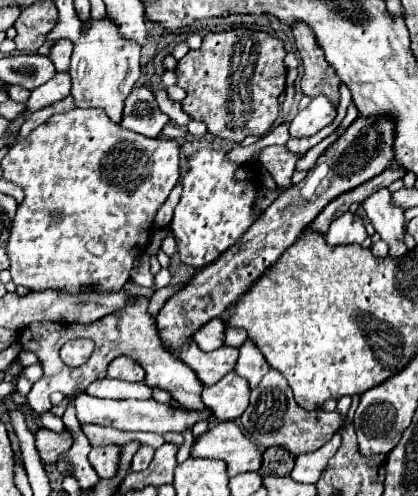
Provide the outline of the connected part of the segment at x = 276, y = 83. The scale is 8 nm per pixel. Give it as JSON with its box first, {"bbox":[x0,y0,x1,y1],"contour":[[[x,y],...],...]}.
{"bbox":[176,28,286,144],"contour":[[[232,28],[224,32],[208,32],[202,40],[202,48],[190,50],[176,66],[178,86],[186,90],[186,98],[182,100],[182,108],[198,122],[208,126],[208,132],[226,138],[230,142],[240,144],[248,134],[262,136],[266,134],[280,114],[278,96],[286,88],[286,66],[284,66],[284,42],[268,32],[248,30],[248,28]]]}

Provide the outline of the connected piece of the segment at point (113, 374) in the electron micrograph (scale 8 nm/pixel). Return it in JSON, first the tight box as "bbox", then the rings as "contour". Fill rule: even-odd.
{"bbox":[106,356,144,382],"contour":[[[118,356],[116,360],[110,362],[108,366],[108,376],[106,378],[116,378],[116,380],[126,380],[126,382],[142,382],[144,380],[144,370],[134,362],[132,358]]]}

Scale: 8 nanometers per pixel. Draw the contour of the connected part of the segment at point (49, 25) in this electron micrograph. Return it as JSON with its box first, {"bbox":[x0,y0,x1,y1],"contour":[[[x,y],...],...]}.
{"bbox":[14,2,58,54],"contour":[[[40,2],[38,6],[30,6],[30,10],[24,10],[14,28],[18,36],[14,38],[16,50],[32,54],[38,52],[38,48],[44,44],[46,34],[54,28],[58,20],[58,10],[54,2]]]}

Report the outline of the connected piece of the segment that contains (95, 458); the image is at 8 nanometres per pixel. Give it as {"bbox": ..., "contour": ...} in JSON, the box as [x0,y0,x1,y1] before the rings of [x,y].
{"bbox":[88,444,120,478],"contour":[[[116,444],[94,446],[88,454],[88,460],[100,478],[112,478],[118,466],[118,454],[120,454],[120,448]]]}

